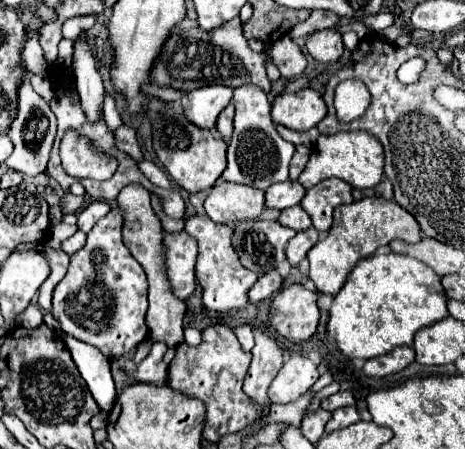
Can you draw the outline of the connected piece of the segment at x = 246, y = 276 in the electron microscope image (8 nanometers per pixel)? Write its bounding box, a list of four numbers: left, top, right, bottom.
[185,215,257,313]

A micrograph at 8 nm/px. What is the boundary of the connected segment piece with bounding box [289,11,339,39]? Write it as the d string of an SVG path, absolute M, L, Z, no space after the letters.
M311 11L309 19L305 19L305 23L297 23L297 27L293 27L289 31L289 37L295 39L295 37L305 37L305 35L311 35L319 29L325 29L325 27L333 27L335 23L339 21L339 17L335 13L327 13L327 11Z

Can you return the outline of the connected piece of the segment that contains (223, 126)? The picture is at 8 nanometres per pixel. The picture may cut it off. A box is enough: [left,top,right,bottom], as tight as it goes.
[217,103,235,141]

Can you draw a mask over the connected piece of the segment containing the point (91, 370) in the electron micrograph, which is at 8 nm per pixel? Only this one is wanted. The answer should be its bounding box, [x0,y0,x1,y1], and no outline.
[63,335,117,411]

